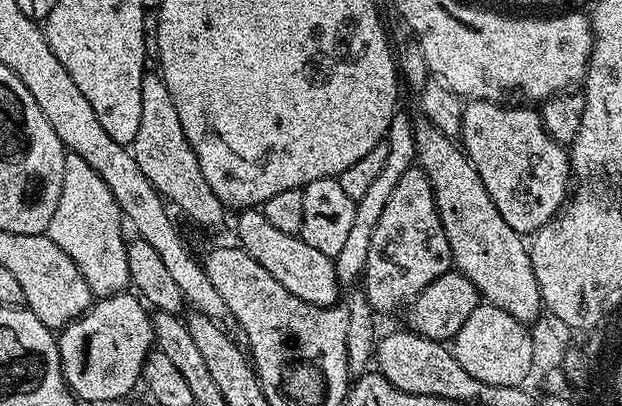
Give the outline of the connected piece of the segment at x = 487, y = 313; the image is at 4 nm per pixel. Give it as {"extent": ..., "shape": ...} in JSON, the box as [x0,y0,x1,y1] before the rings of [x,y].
{"extent":[453,302,533,386],"shape":[[[486,302],[480,303],[473,314],[465,318],[465,326],[457,330],[453,338],[453,353],[469,374],[493,386],[522,385],[523,379],[532,375],[533,342],[528,325]]]}

